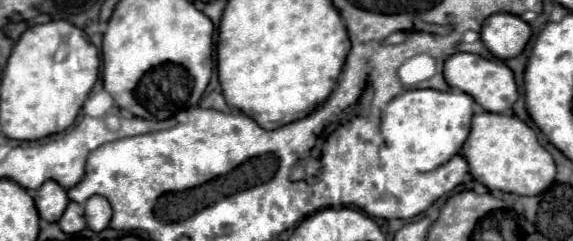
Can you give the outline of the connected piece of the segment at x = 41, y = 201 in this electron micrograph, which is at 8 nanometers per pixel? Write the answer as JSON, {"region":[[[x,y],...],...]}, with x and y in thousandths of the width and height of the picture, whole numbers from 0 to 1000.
{"region":[[[80,751],[59,809],[59,834],[63,834],[63,859],[66,859],[66,884],[77,917],[87,917],[87,925],[98,925],[115,851],[119,851],[119,801],[112,776],[105,776],[98,751]]]}

